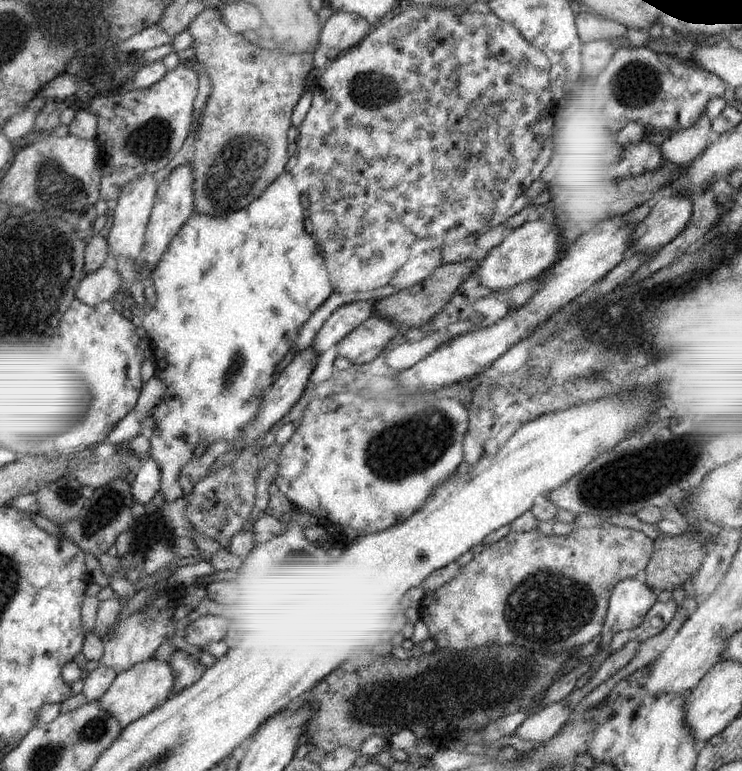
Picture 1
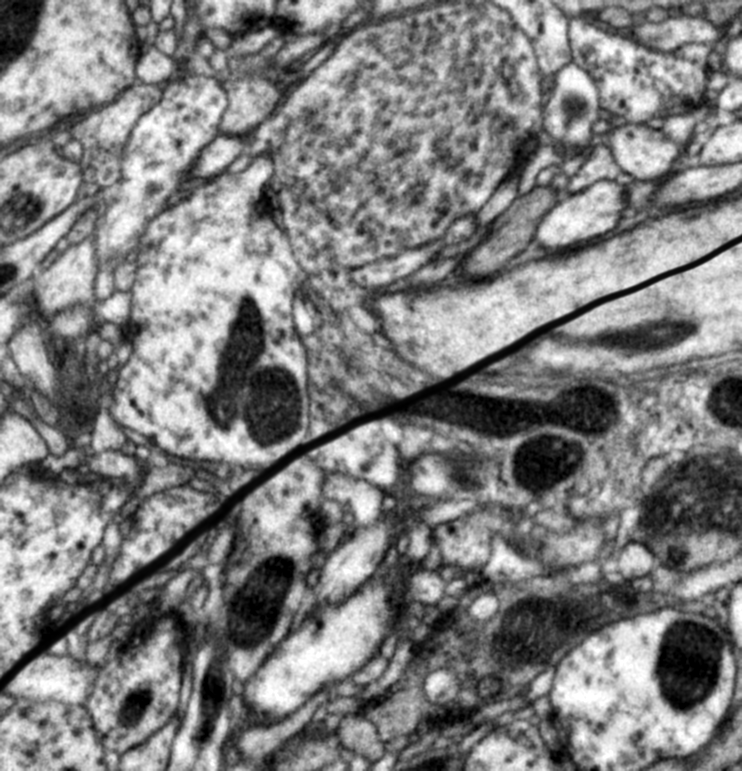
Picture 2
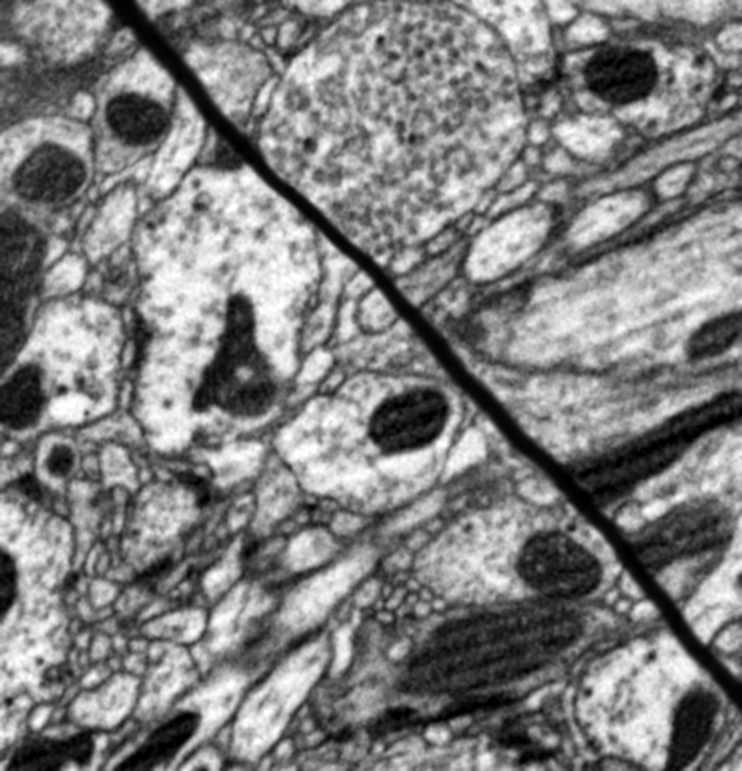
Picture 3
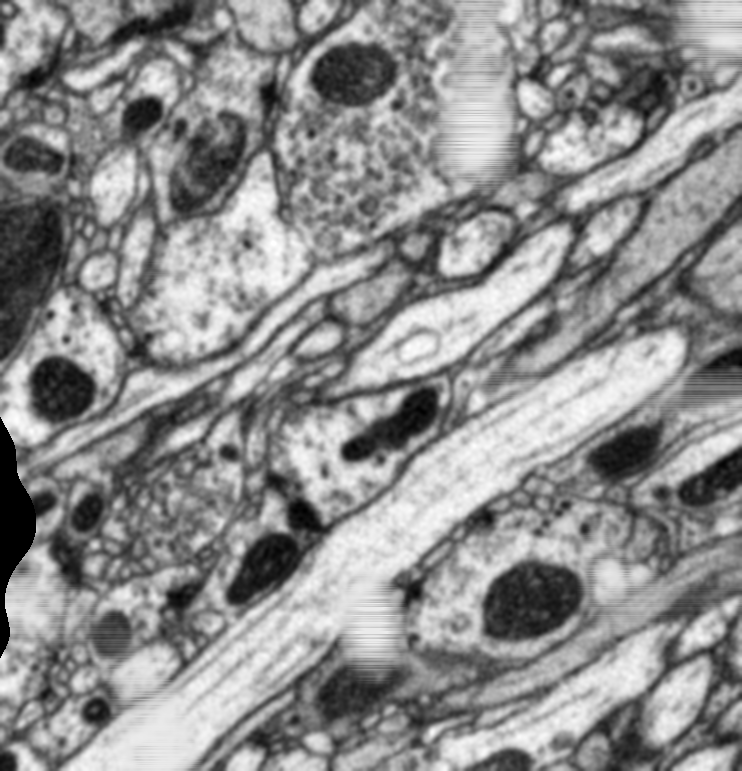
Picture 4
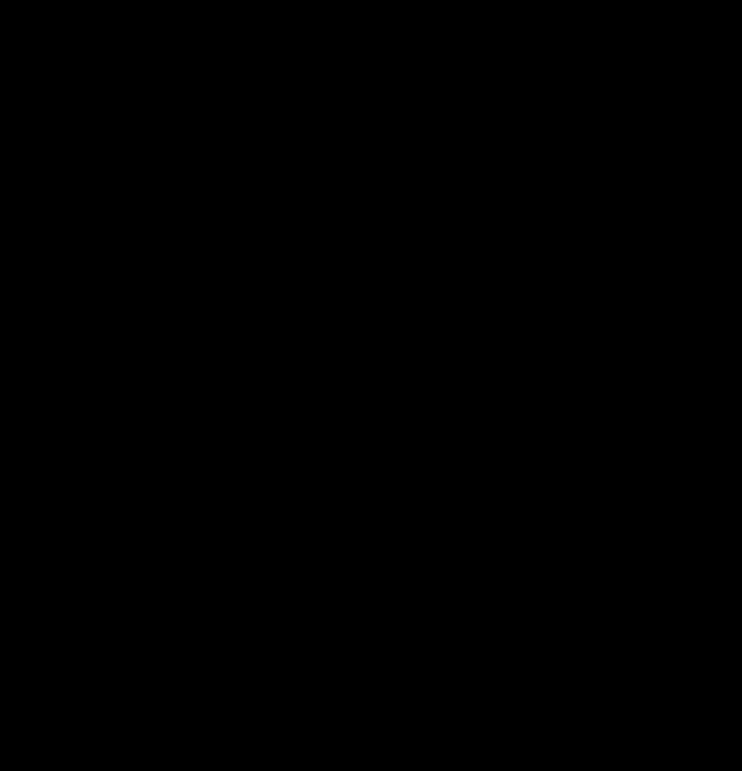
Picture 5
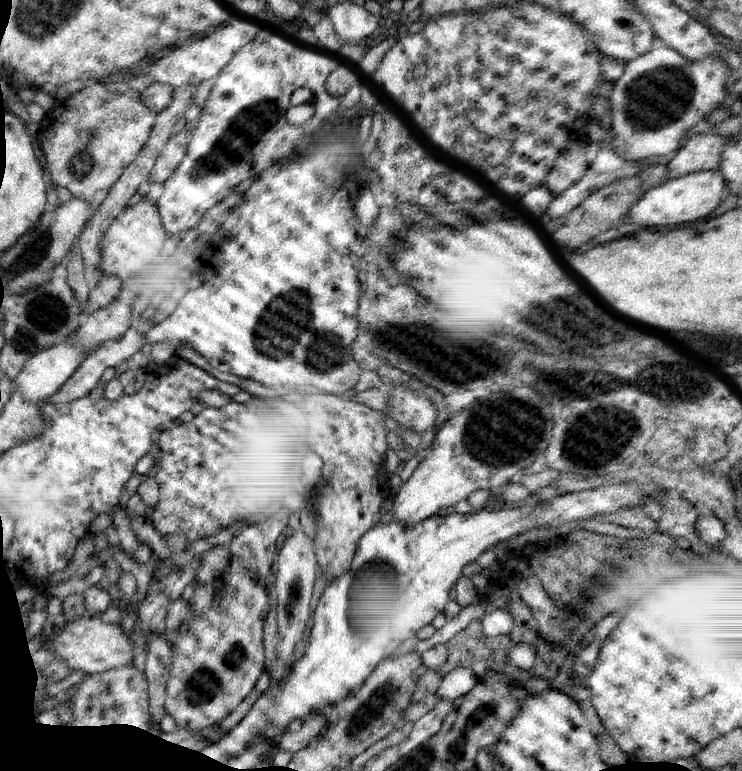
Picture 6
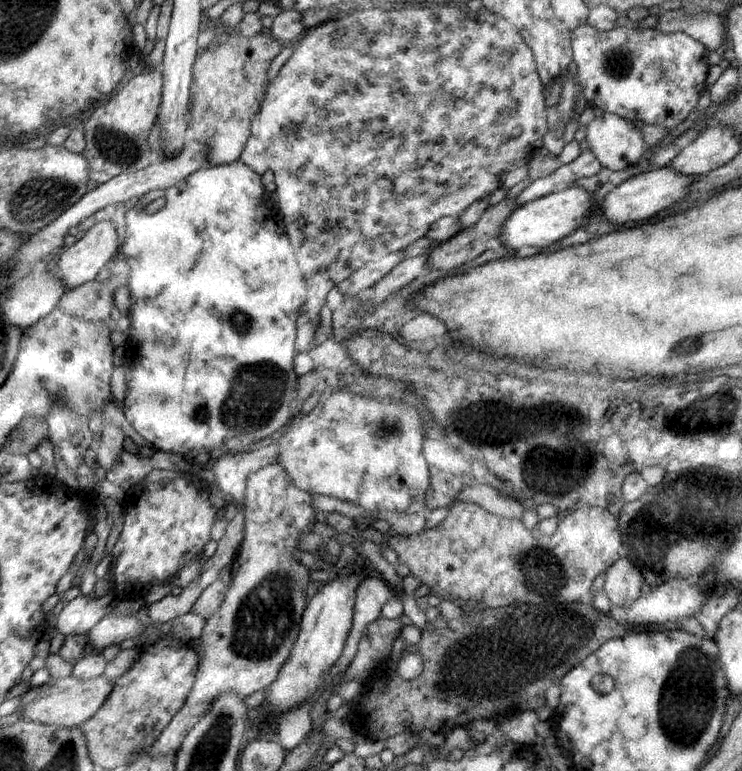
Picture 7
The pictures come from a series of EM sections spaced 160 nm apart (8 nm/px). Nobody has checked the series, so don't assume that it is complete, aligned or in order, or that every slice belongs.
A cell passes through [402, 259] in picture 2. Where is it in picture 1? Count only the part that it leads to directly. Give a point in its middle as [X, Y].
[346, 318]

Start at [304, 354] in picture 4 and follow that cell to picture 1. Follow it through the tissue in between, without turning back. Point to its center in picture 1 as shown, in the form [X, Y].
[361, 346]

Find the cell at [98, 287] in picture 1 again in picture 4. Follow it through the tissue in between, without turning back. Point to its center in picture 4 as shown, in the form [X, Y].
[100, 272]

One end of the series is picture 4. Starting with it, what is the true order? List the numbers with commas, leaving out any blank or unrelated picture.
4, 1, 3, 7, 2, 6

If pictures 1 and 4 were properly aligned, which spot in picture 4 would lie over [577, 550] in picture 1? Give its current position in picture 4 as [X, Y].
[562, 529]

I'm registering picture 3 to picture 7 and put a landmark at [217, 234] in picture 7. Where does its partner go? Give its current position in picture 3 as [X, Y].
[235, 217]

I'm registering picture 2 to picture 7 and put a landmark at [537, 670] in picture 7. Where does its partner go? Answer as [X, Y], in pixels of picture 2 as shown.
[537, 655]

